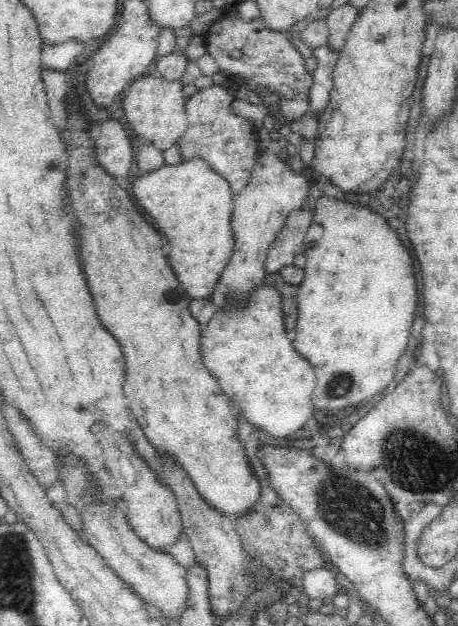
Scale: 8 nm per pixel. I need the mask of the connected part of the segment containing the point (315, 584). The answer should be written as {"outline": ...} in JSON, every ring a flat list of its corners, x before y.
{"outline":[[321,566,305,573,301,586,314,605,341,591,331,566]]}

